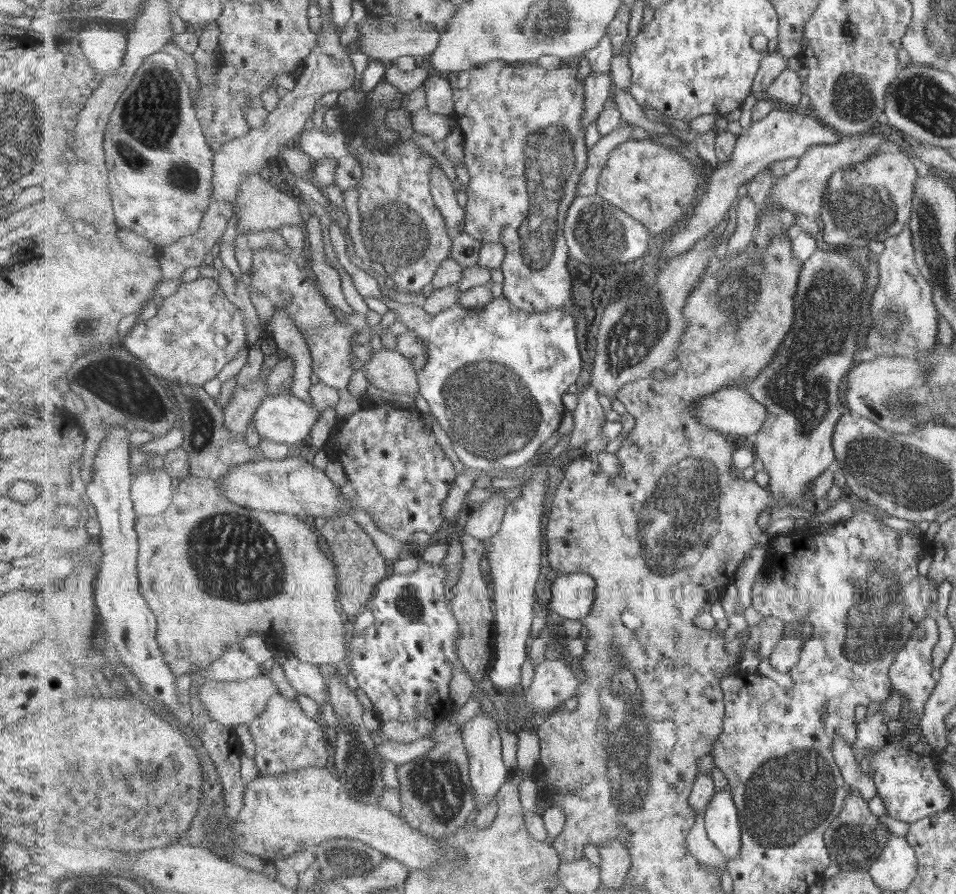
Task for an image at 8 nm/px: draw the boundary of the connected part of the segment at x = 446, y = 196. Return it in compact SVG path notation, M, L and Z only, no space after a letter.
M436 162L433 170L431 170L431 190L437 208L446 219L447 227L456 234L455 229L459 228L461 224L465 224L466 210L461 208L461 204L457 200L455 186L449 181L447 174L443 172L443 168L440 168L440 165Z

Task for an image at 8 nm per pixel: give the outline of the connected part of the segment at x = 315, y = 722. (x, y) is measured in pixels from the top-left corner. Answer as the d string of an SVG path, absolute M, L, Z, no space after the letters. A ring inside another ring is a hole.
M276 694L267 703L266 710L249 723L248 729L255 745L256 765L264 776L280 775L308 767L325 768L331 751L327 747L324 722L319 717L309 718L299 702Z

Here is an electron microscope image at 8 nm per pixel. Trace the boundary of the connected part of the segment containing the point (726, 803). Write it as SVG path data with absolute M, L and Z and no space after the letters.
M727 784L715 793L704 814L709 839L729 859L737 857L743 849L745 828L742 827L739 812L731 785Z

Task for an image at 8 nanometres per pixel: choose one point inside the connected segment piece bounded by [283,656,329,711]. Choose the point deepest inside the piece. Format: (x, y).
(305, 678)

